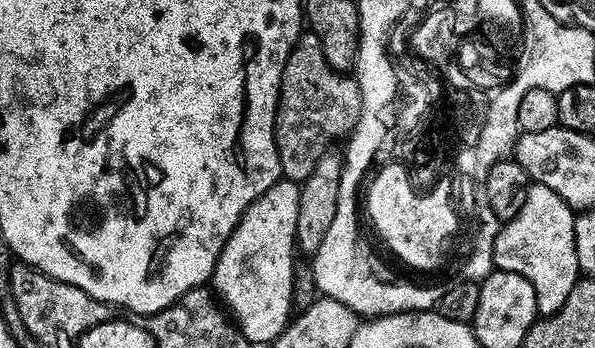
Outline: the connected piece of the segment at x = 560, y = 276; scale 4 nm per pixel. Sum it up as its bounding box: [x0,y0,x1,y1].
[492,184,579,317]

